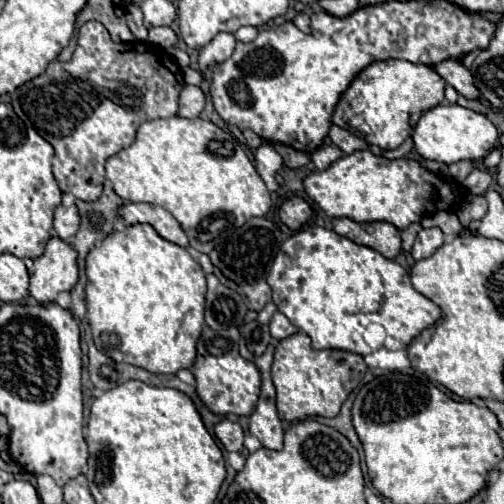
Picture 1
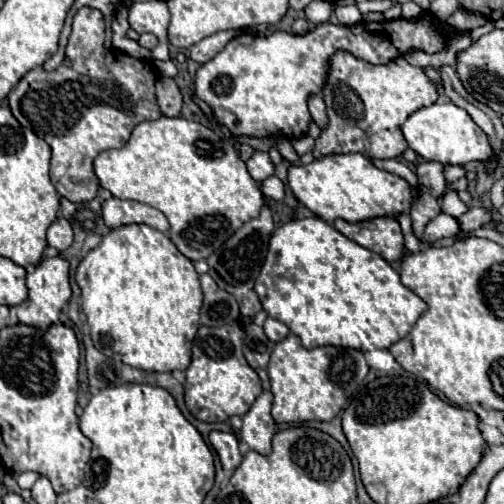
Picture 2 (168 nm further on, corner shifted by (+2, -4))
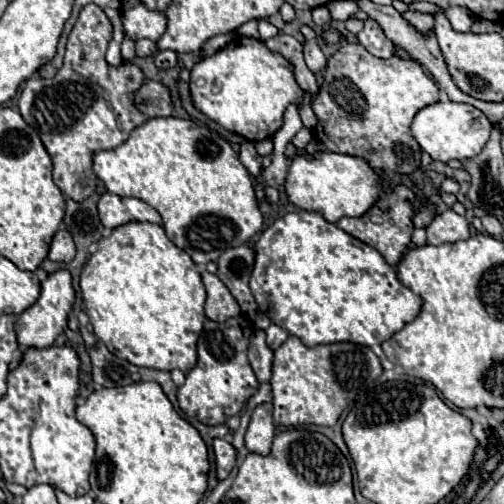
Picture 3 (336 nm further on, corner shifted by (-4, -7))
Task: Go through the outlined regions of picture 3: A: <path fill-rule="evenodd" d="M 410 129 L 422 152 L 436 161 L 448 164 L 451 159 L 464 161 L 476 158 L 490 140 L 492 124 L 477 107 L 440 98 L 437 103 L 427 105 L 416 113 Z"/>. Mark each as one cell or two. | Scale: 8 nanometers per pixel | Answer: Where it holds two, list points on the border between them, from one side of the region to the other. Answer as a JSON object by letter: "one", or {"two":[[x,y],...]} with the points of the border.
{"A":"one"}

